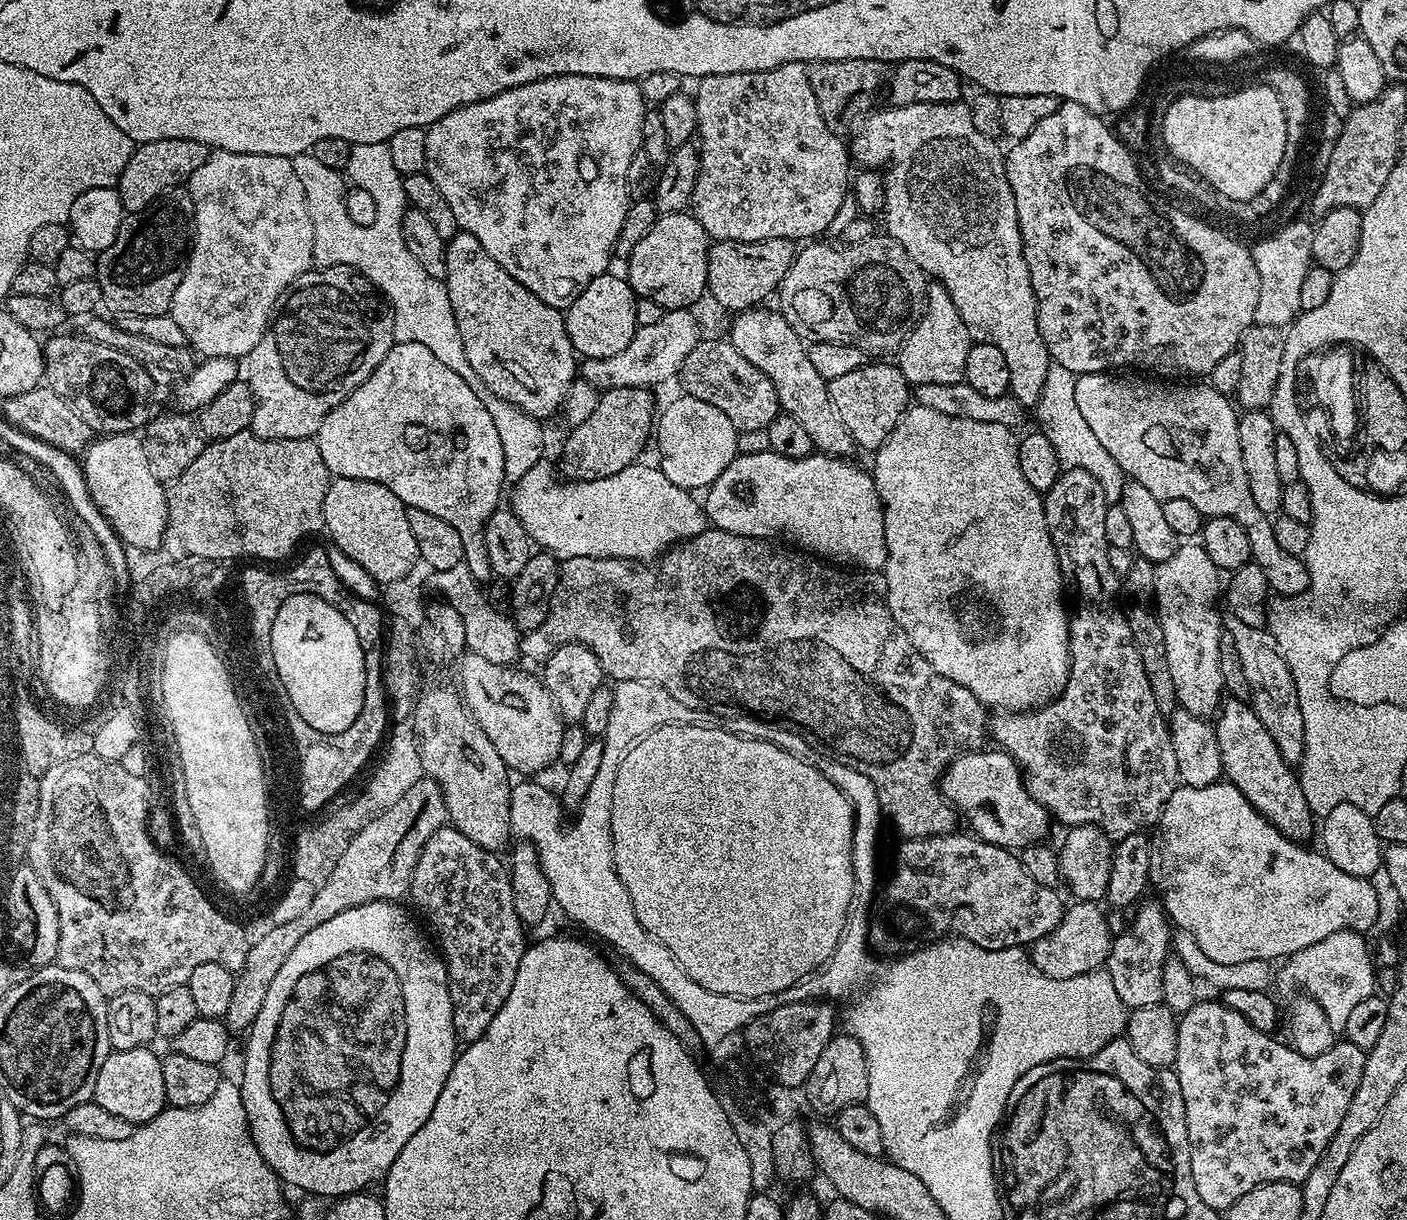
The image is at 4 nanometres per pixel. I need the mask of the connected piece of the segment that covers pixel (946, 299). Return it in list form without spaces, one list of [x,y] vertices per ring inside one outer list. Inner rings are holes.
[[[932,282],[926,288],[924,312],[919,322],[908,331],[894,360],[912,386],[926,382],[964,382],[966,354],[970,354],[973,343],[971,334],[966,330],[966,322],[962,322],[962,314],[958,314],[958,306],[954,306],[948,291],[941,284]]]

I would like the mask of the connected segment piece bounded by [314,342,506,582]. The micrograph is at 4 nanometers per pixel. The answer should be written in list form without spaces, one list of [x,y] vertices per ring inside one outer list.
[[[419,342],[393,343],[392,349],[378,362],[378,370],[358,386],[318,426],[315,442],[333,477],[358,478],[378,482],[394,490],[408,508],[426,510],[458,530],[464,547],[464,563],[479,582],[493,579],[490,554],[486,554],[484,527],[501,507],[500,487],[506,484],[501,439],[494,418],[466,379],[454,374],[431,350]]]

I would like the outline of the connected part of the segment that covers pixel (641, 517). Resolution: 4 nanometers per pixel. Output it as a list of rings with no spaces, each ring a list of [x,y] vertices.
[[[547,462],[538,463],[515,482],[510,510],[516,515],[518,522],[526,526],[526,534],[532,539],[533,545],[557,558],[609,556],[651,561],[667,552],[673,544],[696,535],[698,530],[705,527],[706,517],[701,501],[695,500],[691,491],[670,482],[659,466],[652,465],[651,468],[644,463],[637,462],[626,466],[626,470],[610,474],[610,478],[569,481],[558,478],[557,469],[553,465],[552,469]]]

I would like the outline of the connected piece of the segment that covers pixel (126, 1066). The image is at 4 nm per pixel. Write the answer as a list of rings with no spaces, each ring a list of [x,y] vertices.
[[[151,1047],[134,1050],[111,1051],[106,1062],[102,1062],[102,1070],[98,1070],[98,1082],[94,1082],[92,1099],[102,1110],[110,1110],[110,1114],[118,1114],[118,1118],[126,1118],[126,1122],[137,1126],[150,1122],[166,1107],[164,1087],[162,1086],[161,1057],[152,1053]]]

